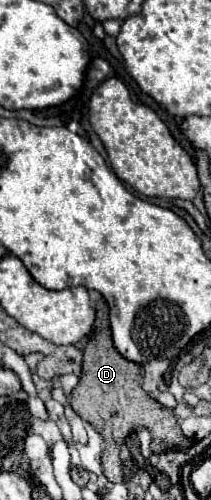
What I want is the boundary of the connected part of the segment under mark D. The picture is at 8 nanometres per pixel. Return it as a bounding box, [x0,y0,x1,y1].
[69,301,191,483]

